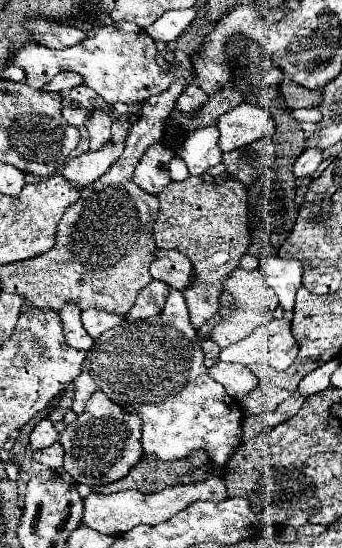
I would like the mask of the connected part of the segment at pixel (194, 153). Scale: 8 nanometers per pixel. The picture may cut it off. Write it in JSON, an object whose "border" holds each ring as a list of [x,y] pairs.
{"border":[[[216,125],[204,127],[200,131],[188,133],[182,147],[176,151],[178,157],[188,165],[190,175],[200,177],[210,167],[222,161],[222,151],[218,151],[218,129]]]}

